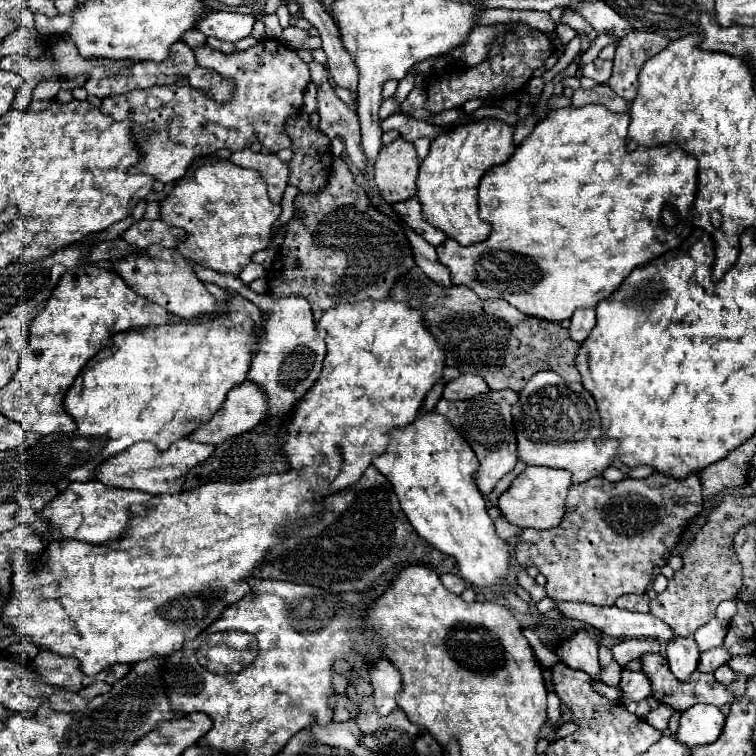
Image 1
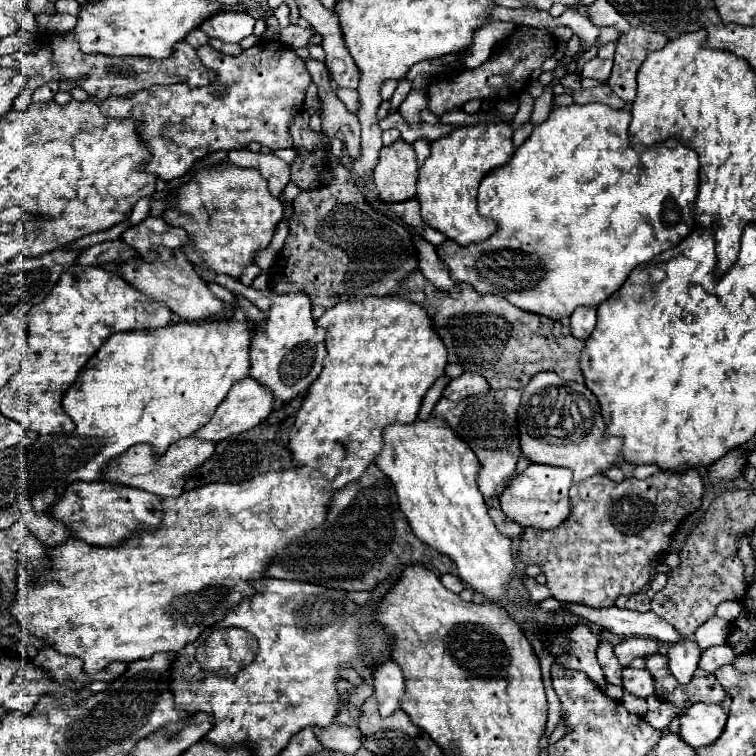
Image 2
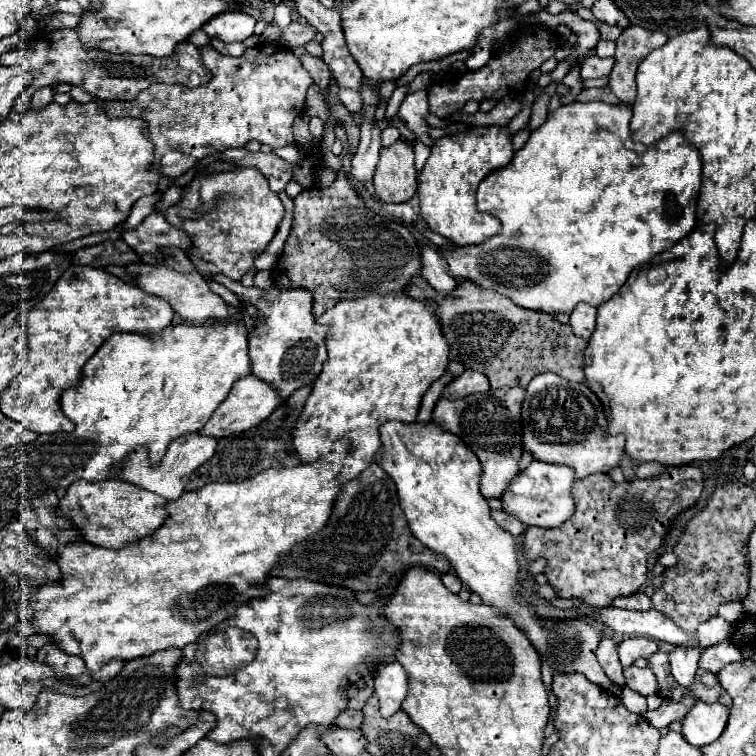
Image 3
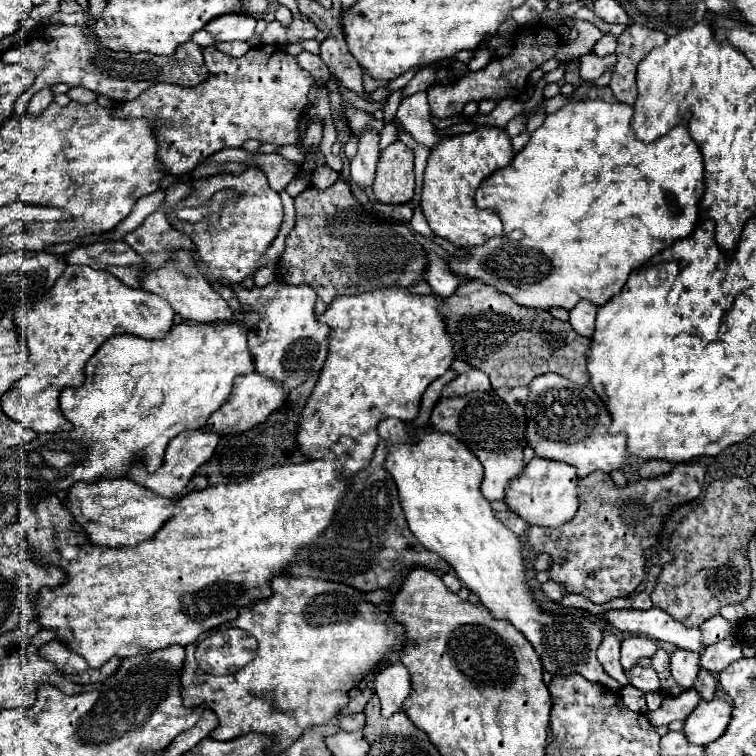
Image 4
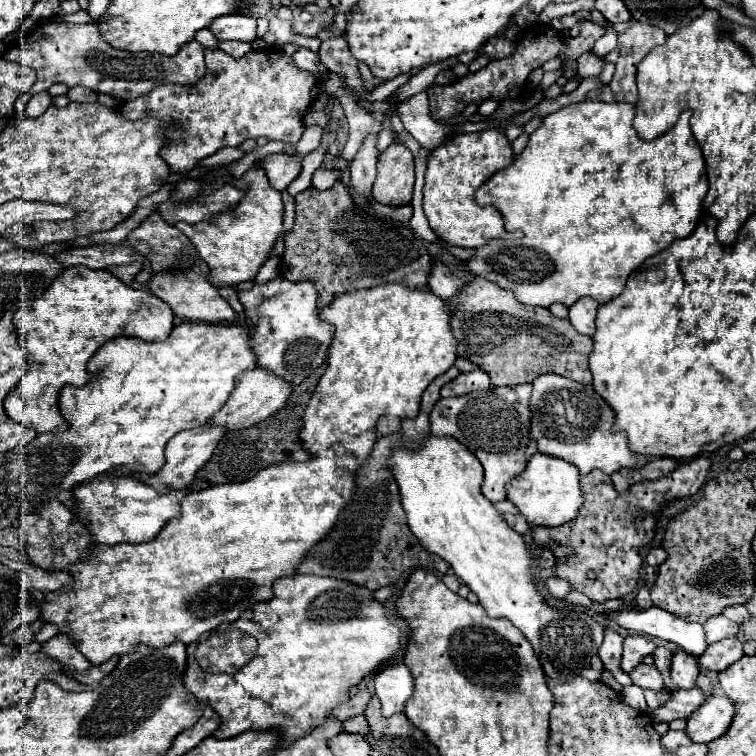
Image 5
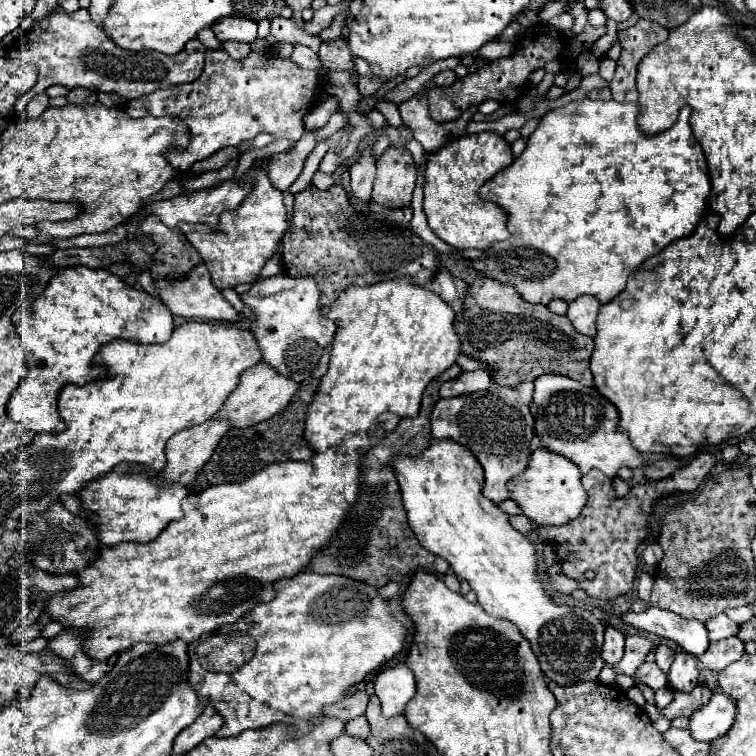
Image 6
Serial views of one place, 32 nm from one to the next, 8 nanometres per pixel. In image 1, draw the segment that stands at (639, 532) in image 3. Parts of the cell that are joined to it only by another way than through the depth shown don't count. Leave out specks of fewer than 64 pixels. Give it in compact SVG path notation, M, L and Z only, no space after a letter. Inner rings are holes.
M660 472L644 480L624 478L622 482L608 482L594 476L582 484L572 484L568 492L568 512L564 520L552 530L522 530L516 544L516 560L528 568L536 566L546 576L548 596L554 600L586 602L594 606L614 606L622 594L642 594L654 578L654 568L664 566L672 548L676 546L686 522L702 510L702 484L696 472L686 478L674 478ZM668 498L674 500L668 508ZM682 508L682 510L676 510Z

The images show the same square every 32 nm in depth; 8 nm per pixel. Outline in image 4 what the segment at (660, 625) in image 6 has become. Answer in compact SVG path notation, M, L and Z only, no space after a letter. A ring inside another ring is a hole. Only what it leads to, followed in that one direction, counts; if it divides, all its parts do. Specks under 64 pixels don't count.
M660 608L650 610L610 610L604 614L622 632L632 632L636 636L648 636L664 642L672 642L678 648L690 652L702 652L702 630L700 626L686 626L674 620L670 614L660 612Z

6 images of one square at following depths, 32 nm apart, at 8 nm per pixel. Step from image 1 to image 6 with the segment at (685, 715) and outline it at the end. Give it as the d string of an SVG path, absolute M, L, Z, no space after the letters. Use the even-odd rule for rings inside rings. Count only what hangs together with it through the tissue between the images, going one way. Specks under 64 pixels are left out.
M716 692L712 700L690 716L690 732L696 740L714 740L724 736L736 720L736 704L724 692Z

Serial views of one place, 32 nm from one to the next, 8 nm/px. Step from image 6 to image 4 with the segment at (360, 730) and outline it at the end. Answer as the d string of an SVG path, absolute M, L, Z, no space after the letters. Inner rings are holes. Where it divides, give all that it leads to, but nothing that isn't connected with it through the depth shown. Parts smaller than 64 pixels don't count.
M354 714L354 716L342 716L338 720L340 728L342 730L348 730L348 732L356 732L356 730L364 730L364 724L366 724L366 718L364 714Z

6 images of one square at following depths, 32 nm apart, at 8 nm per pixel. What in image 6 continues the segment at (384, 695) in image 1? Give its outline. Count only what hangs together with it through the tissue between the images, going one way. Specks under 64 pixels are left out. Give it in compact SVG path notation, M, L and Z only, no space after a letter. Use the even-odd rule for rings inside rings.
M394 666L380 672L376 678L376 696L382 702L382 714L386 718L404 714L406 704L416 694L416 678L408 666Z

